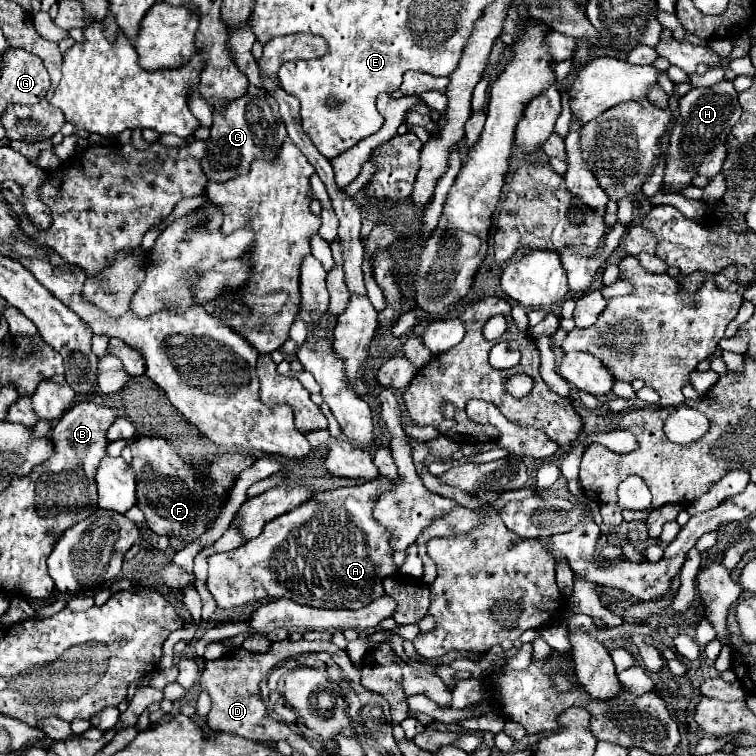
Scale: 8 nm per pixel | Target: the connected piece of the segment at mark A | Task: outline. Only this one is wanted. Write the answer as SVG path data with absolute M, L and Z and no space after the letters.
M378 478L350 488L318 492L314 496L316 500L306 502L306 506L298 506L298 510L290 510L290 514L280 514L274 522L266 522L258 538L248 540L236 550L210 556L206 586L216 604L220 608L232 608L262 598L290 598L314 608L360 608L380 598L384 594L382 580L396 574L396 566L392 562L394 550L390 550L388 544L390 534L372 518L372 510L378 496L392 488L394 484L390 480Z

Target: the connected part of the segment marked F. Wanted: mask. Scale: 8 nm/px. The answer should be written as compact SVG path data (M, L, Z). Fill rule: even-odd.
M140 436L130 444L130 450L134 454L130 468L138 476L136 506L140 506L140 510L144 512L148 528L160 536L178 534L188 542L196 540L200 534L206 532L206 528L210 528L214 518L224 508L226 492L234 486L238 474L254 464L252 458L240 454L224 454L210 464L208 482L202 484L202 480L194 474L192 466L182 462L180 456L168 446L164 438Z

